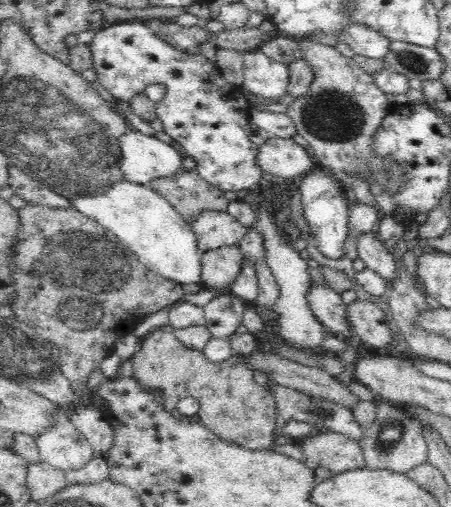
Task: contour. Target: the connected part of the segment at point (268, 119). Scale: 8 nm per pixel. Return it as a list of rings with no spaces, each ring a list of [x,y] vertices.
[[[250,111],[250,127],[258,127],[266,131],[272,139],[288,139],[300,141],[296,123],[288,117],[288,113],[266,113],[266,111]]]

